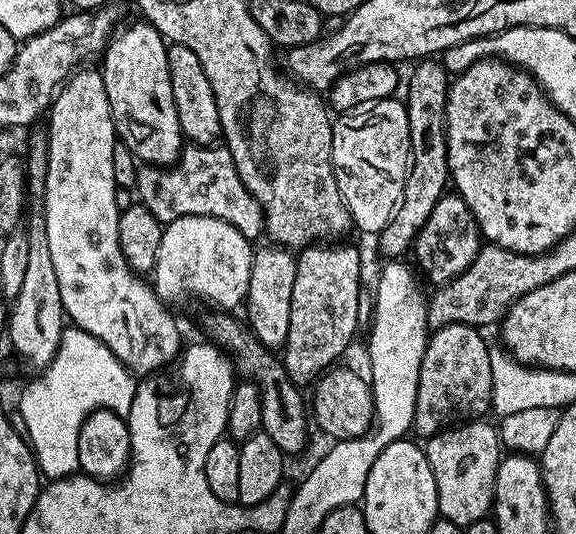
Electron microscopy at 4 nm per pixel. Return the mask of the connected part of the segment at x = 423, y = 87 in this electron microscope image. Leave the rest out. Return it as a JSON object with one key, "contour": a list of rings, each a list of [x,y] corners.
{"contour":[[[423,59],[414,66],[411,78],[406,78],[407,97],[405,104],[409,115],[409,143],[411,144],[411,164],[407,171],[405,187],[399,206],[389,223],[377,235],[379,249],[384,258],[399,259],[403,252],[410,250],[416,235],[425,227],[425,219],[433,215],[433,207],[448,192],[451,168],[447,158],[447,91],[449,76],[438,65],[438,60]]]}

